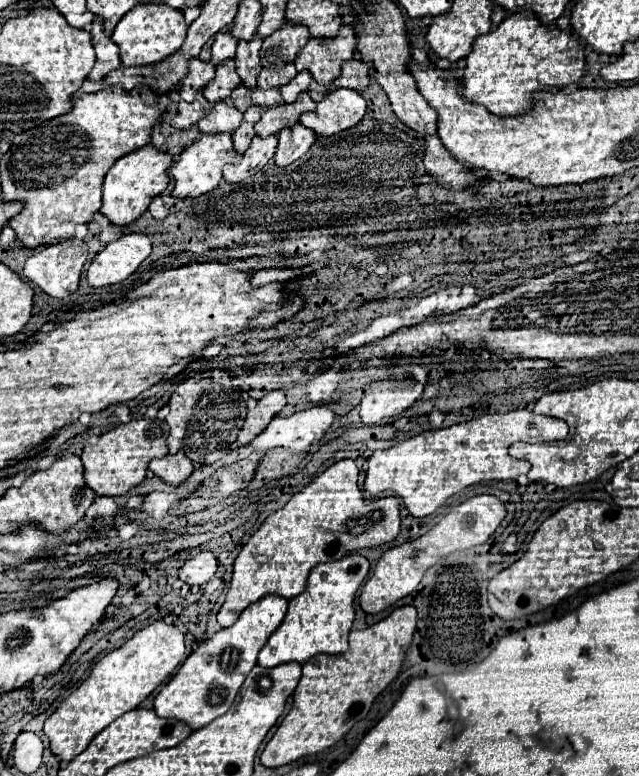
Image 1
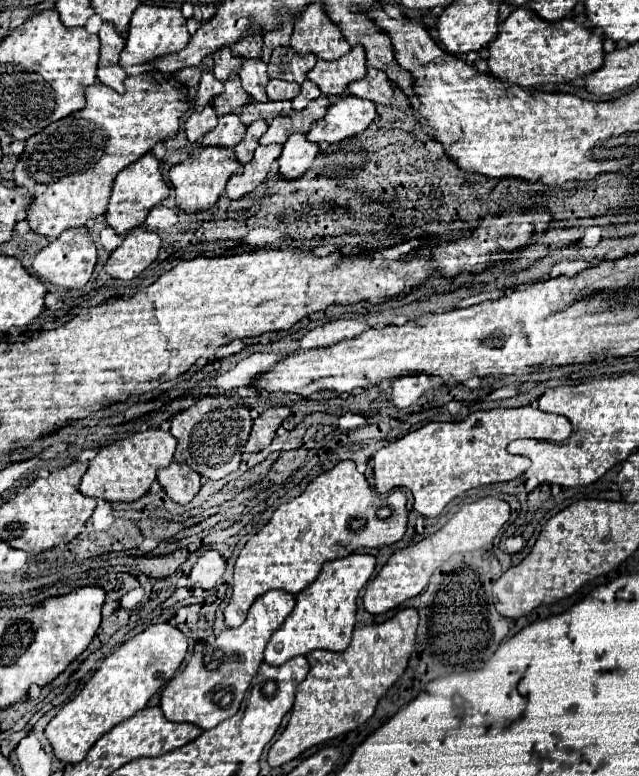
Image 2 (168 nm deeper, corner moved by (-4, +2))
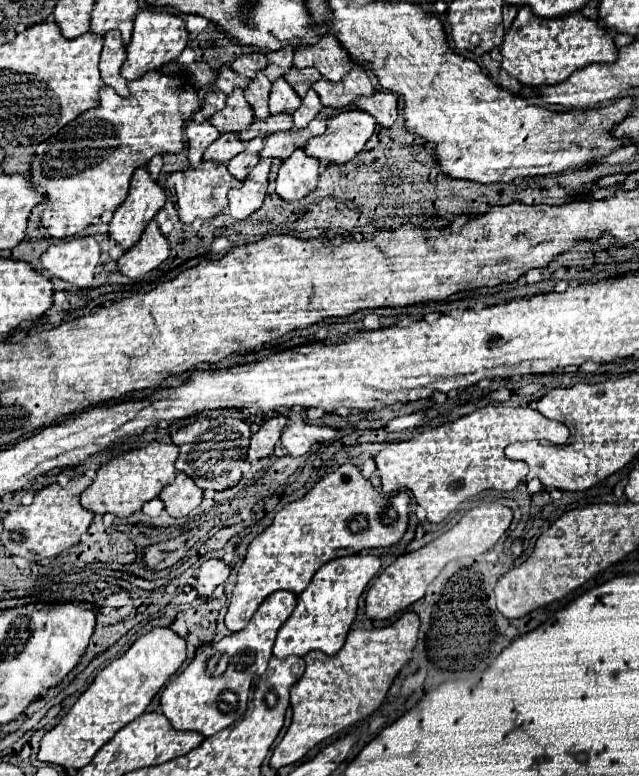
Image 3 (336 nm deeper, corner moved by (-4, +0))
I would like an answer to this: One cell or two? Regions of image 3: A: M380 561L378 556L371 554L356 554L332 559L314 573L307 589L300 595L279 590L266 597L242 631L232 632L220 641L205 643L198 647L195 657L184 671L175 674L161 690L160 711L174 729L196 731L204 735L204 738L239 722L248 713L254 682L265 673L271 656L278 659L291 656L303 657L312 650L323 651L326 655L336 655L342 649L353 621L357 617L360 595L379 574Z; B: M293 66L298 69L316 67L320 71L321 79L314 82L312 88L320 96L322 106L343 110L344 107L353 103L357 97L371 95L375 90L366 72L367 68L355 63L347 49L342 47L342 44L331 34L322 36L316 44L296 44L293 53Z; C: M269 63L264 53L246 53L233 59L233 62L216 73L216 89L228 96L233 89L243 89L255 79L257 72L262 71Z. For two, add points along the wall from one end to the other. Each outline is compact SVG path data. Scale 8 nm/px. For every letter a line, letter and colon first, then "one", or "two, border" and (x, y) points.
A: two, border (297, 596), (295, 607), (277, 629), (272, 646), (273, 655)
B: two, border (356, 63), (339, 80), (334, 81), (325, 77), (321, 78)
C: two, border (228, 66), (240, 74), (251, 79)

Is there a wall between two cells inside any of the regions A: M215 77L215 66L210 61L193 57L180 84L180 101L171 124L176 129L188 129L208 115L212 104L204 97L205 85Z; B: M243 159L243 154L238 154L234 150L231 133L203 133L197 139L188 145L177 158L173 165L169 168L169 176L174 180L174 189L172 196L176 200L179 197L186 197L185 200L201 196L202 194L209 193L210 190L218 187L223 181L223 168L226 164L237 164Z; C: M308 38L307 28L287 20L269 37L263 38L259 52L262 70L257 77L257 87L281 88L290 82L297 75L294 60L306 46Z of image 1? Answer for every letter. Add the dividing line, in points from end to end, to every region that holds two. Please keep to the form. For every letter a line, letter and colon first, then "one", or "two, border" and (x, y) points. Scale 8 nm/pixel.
A: two, border (202, 90), (199, 90), (191, 101), (181, 99)
B: one
C: two, border (293, 62), (288, 61), (278, 69), (272, 67), (262, 68)

